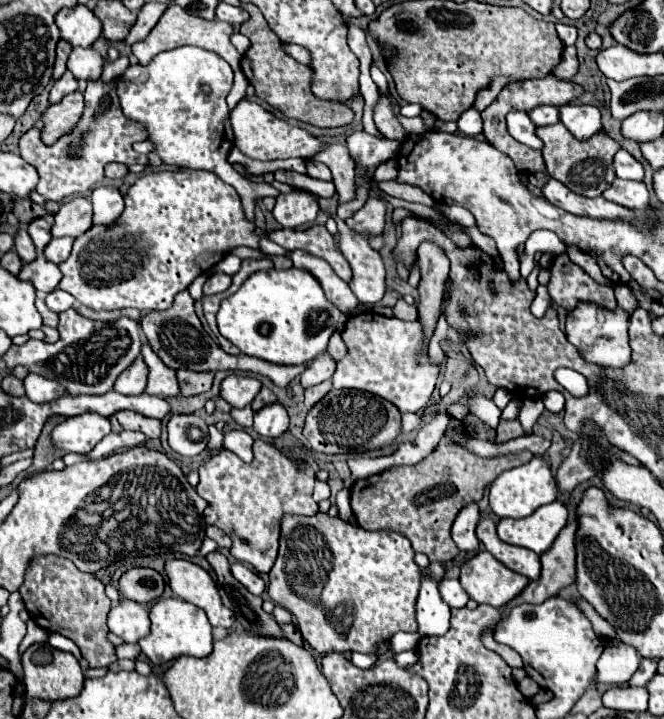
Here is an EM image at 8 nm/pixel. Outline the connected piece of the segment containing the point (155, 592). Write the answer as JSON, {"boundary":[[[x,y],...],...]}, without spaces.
{"boundary":[[[131,568],[119,580],[119,592],[123,598],[135,602],[151,602],[163,594],[165,580],[151,568]]]}

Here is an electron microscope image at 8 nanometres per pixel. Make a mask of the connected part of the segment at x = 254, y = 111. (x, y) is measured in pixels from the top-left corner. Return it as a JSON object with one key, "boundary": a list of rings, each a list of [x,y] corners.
{"boundary":[[[247,98],[237,104],[231,112],[231,126],[235,134],[235,144],[249,156],[257,160],[287,160],[287,158],[303,158],[311,160],[315,154],[319,154],[327,144],[317,140],[313,134],[309,134],[305,128],[297,128],[287,124],[285,120],[273,116],[265,108],[261,108],[255,102],[249,102]]]}

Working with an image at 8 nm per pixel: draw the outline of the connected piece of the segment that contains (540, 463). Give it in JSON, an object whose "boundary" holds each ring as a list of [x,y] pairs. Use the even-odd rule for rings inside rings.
{"boundary":[[[533,458],[527,464],[501,472],[489,488],[489,506],[499,518],[527,518],[539,506],[557,500],[557,482],[543,458]]]}

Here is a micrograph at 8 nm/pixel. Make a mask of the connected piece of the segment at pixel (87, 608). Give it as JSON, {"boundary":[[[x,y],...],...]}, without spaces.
{"boundary":[[[35,556],[25,572],[25,582],[19,588],[31,620],[47,632],[57,632],[79,646],[91,668],[109,666],[117,660],[115,646],[107,634],[107,614],[111,600],[105,594],[103,582],[95,574],[81,572],[71,560],[61,556]]]}

